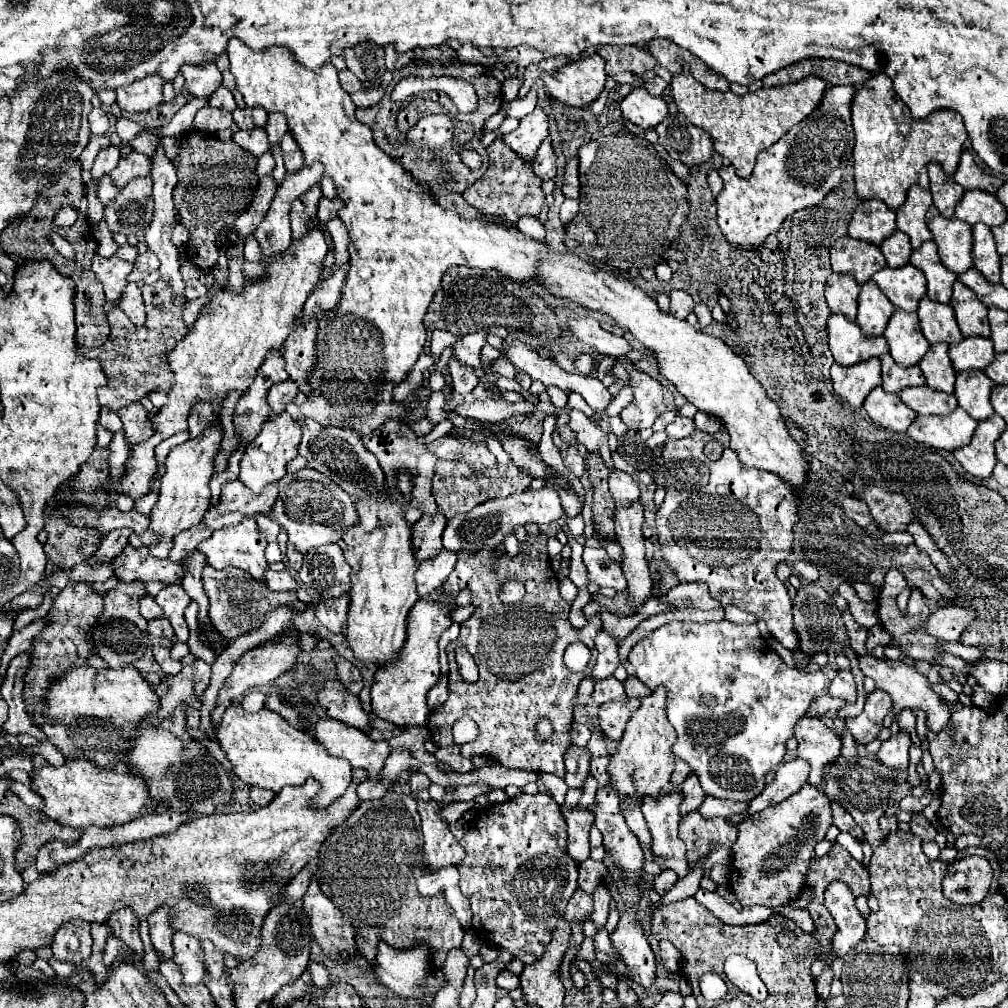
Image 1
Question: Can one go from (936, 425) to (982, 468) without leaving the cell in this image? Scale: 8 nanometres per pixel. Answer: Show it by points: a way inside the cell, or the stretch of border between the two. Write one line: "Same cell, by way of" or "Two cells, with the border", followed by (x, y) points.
Two cells, with the border (953, 452), (971, 443), (971, 440), (973, 439), (973, 432), (975, 432), (975, 428), (977, 428), (978, 426), (978, 421)

